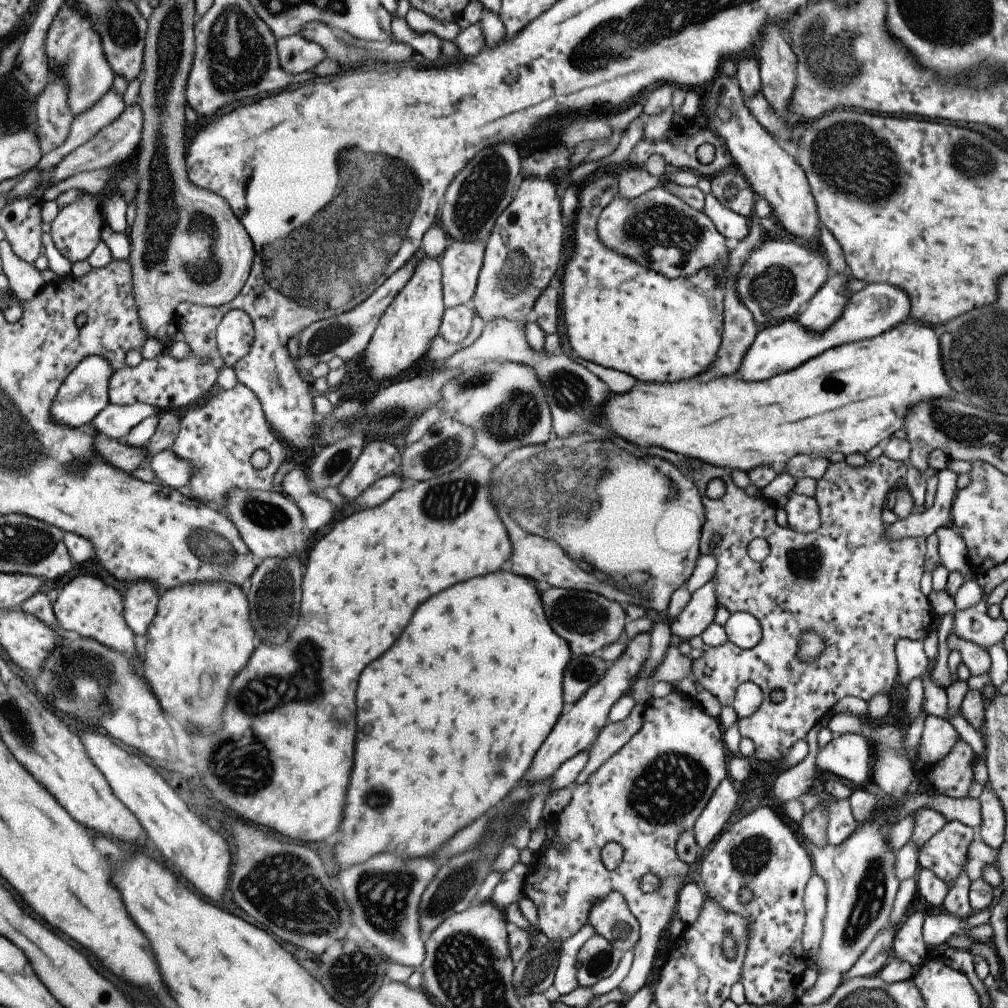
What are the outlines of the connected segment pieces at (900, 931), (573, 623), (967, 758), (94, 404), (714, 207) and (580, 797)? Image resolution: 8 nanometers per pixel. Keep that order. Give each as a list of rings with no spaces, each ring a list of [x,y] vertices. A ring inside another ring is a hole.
[[[913,912],[901,924],[897,926],[897,934],[893,938],[893,956],[899,960],[909,962],[913,968],[919,968],[923,964],[923,958],[927,954],[927,946],[923,942],[923,926],[925,914],[923,912]]]
[[[545,586],[541,592],[541,600],[545,602],[549,624],[553,624],[553,628],[557,628],[557,632],[561,632],[561,636],[565,636],[569,644],[573,644],[571,650],[575,656],[599,654],[601,648],[619,640],[627,624],[625,608],[621,608],[617,602],[597,596],[595,592],[569,592],[569,590]]]
[[[959,738],[949,750],[947,758],[935,764],[921,764],[917,768],[917,778],[923,782],[925,792],[939,792],[943,796],[961,800],[969,794],[969,788],[975,782],[973,760],[975,754]]]
[[[89,356],[81,366],[65,380],[57,402],[53,406],[53,418],[57,422],[69,424],[71,428],[83,428],[95,422],[95,418],[111,404],[111,380],[115,376],[115,366],[111,366],[105,356]]]
[[[713,194],[705,196],[705,206],[703,212],[709,216],[709,220],[715,224],[717,232],[725,236],[725,240],[729,240],[729,244],[733,242],[741,242],[747,238],[749,234],[749,220],[731,212],[729,208],[723,208]]]
[[[671,690],[663,698],[651,698],[643,710],[643,728],[635,736],[631,736],[627,744],[617,750],[607,762],[603,762],[593,774],[589,774],[585,784],[575,784],[569,804],[559,814],[555,814],[555,838],[551,838],[545,852],[541,852],[543,858],[539,866],[529,872],[525,886],[527,898],[531,898],[539,910],[539,930],[543,934],[541,940],[569,940],[587,924],[593,904],[605,900],[611,892],[621,892],[629,904],[629,912],[639,922],[639,940],[631,948],[631,970],[617,988],[625,998],[637,994],[647,982],[653,970],[653,962],[661,952],[659,944],[665,938],[663,934],[667,932],[677,908],[677,888],[687,876],[689,868],[689,864],[677,858],[675,842],[681,832],[693,830],[695,820],[699,818],[723,778],[727,778],[727,760],[723,750],[723,728],[719,720],[709,716],[695,698],[685,698],[675,690]],[[607,842],[617,842],[623,848],[623,860],[613,872],[607,872],[599,858],[599,852]],[[645,874],[655,874],[663,880],[657,892],[641,892],[641,878]]]

